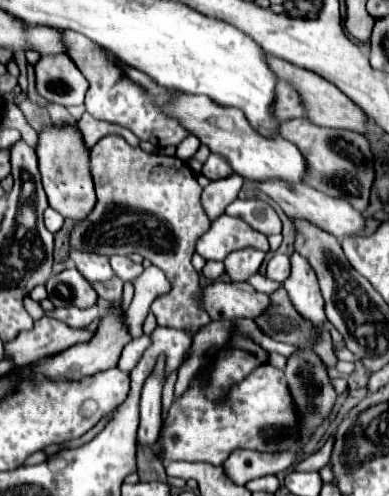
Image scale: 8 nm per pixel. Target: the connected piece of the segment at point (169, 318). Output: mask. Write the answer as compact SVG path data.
M105 136L91 148L91 170L97 192L97 204L89 216L75 222L69 234L69 248L89 254L123 254L133 252L151 260L161 268L173 284L169 296L161 296L151 304L151 312L157 316L159 326L185 330L195 336L199 328L211 322L197 306L197 294L201 292L199 274L191 264L195 252L195 240L209 228L211 220L201 206L201 192L195 174L187 162L165 156L147 154L139 146L129 146L121 136Z

